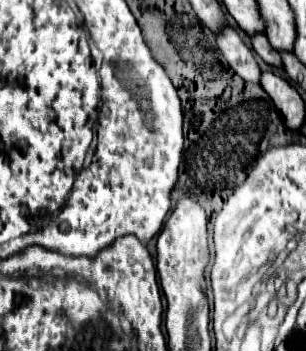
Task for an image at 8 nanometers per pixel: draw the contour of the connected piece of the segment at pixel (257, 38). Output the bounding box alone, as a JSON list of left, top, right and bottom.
[251,34,281,66]

